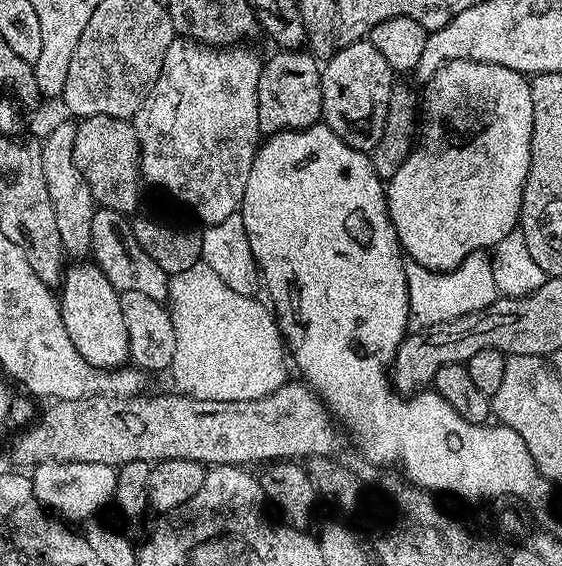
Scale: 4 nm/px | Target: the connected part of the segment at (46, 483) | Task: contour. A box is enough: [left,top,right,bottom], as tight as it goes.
[30,461,116,523]

